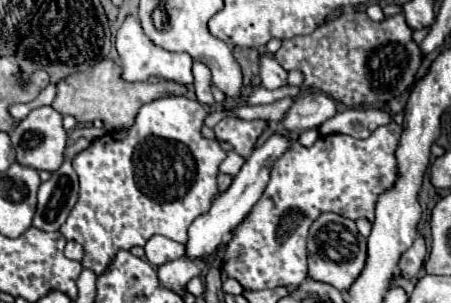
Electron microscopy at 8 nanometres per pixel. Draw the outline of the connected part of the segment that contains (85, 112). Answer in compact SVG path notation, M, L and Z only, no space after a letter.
M103 59L97 63L89 73L75 73L67 75L63 81L57 83L57 97L51 103L55 111L61 115L71 115L77 123L93 123L95 119L103 121L107 131L121 131L133 125L137 111L141 105L151 103L159 97L167 95L185 95L187 87L175 81L157 81L157 83L127 83L119 75L119 65L111 59Z

